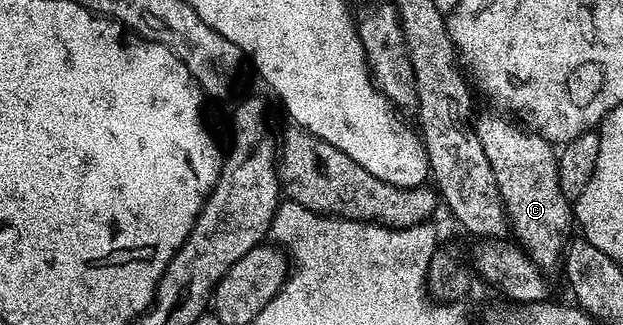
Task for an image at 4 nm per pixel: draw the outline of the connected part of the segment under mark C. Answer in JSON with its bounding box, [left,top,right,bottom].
[475,113,575,271]

